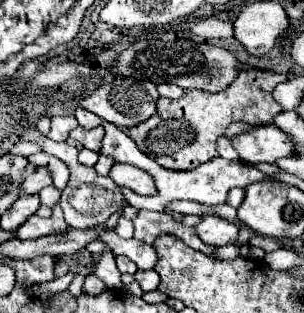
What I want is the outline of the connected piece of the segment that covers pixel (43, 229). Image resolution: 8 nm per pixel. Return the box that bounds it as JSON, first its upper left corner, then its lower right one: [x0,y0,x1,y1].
[16,205,68,240]

